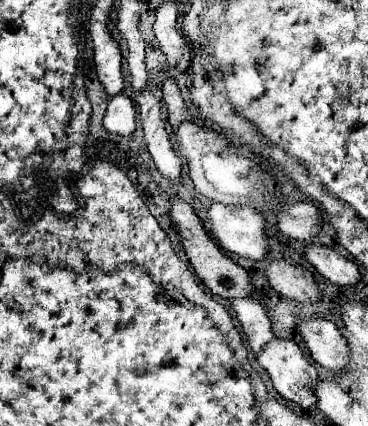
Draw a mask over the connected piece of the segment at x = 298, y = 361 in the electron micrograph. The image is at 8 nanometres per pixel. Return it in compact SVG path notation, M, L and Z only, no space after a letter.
M274 338L274 340L270 340L262 348L262 352L258 354L258 364L270 374L272 384L274 384L276 392L282 398L300 404L304 410L310 410L316 404L314 388L318 384L318 372L316 372L314 364L302 354L300 346L292 338Z

